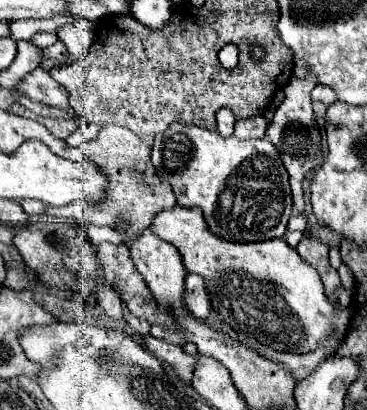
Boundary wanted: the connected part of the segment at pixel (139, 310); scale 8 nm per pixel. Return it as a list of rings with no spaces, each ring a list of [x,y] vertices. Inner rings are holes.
[[[102,242],[102,244],[98,244],[96,256],[98,256],[100,266],[102,266],[102,270],[104,270],[106,282],[112,284],[112,286],[120,292],[122,302],[128,306],[128,310],[132,312],[132,316],[136,316],[136,318],[140,318],[140,320],[146,320],[146,322],[150,322],[150,324],[168,326],[168,328],[172,328],[172,330],[178,330],[178,324],[174,324],[174,320],[170,318],[170,314],[158,308],[156,300],[152,298],[152,292],[148,290],[144,278],[140,278],[140,272],[136,270],[134,262],[130,260],[132,256],[128,254],[128,248],[126,248],[124,244],[118,244],[118,246],[116,246],[116,244],[110,244],[110,242]]]

